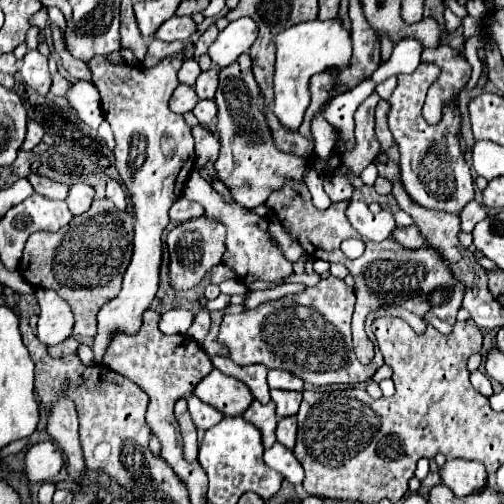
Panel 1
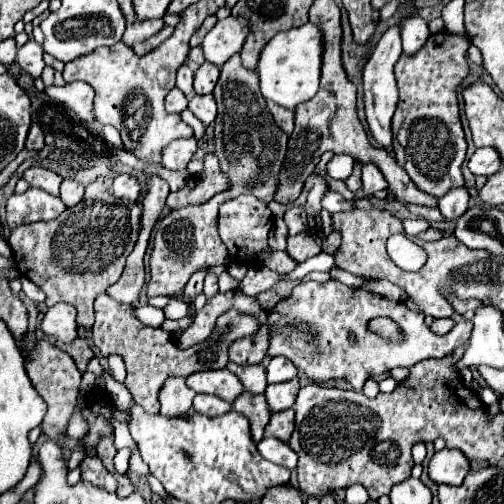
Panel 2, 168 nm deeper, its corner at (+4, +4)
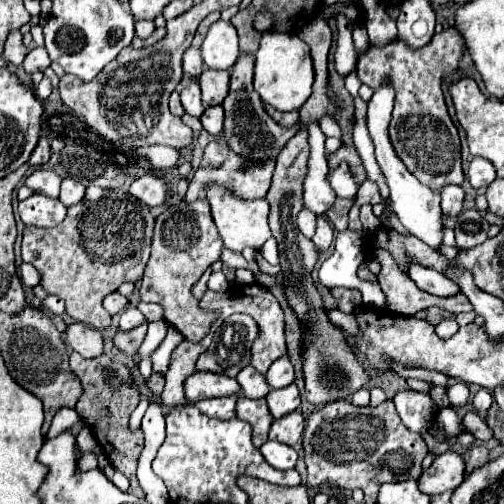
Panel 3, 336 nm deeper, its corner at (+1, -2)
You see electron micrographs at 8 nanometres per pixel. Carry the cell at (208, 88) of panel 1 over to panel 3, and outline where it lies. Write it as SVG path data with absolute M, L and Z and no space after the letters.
M204 70L198 78L202 88L202 102L204 106L216 106L222 104L222 100L228 94L228 80L230 74L226 70Z

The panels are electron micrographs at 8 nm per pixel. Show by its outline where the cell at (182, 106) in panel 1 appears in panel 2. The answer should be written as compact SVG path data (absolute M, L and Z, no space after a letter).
M173 88L165 98L165 108L171 114L181 114L187 108L187 96L179 88Z

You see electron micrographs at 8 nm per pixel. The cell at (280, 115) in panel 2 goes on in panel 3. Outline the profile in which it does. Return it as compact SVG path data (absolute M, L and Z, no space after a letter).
M266 106L266 110L284 128L292 128L294 124L298 124L298 112L278 112L276 108L270 108L270 106Z

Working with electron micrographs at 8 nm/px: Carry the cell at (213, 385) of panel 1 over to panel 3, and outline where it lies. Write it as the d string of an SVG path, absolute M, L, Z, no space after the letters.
M194 372L188 382L184 384L186 398L190 402L198 402L204 398L214 398L214 396L232 396L240 392L240 386L234 378L228 378L224 374L214 374L214 372Z

